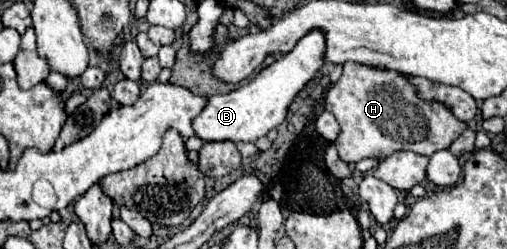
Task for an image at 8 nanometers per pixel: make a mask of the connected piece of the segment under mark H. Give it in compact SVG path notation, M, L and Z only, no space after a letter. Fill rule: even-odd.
M352 61L344 63L342 77L328 89L326 111L340 123L342 131L334 145L340 159L348 165L368 157L382 161L402 149L430 157L436 151L448 149L466 127L466 123L460 123L444 103L424 103L424 99L404 83L402 73L374 69Z

